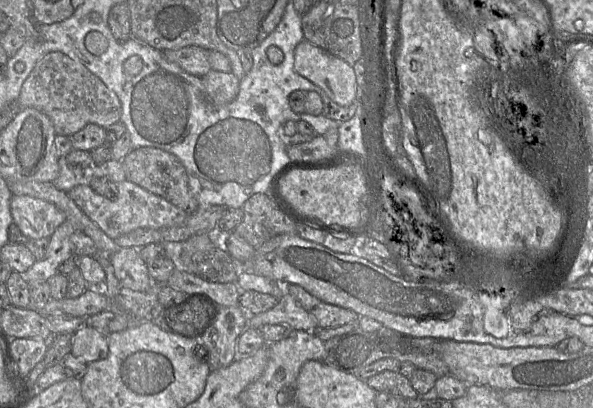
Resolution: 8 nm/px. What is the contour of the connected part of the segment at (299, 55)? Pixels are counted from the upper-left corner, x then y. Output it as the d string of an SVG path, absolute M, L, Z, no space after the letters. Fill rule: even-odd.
M304 39L295 49L295 71L321 87L337 104L349 106L357 98L353 65Z

